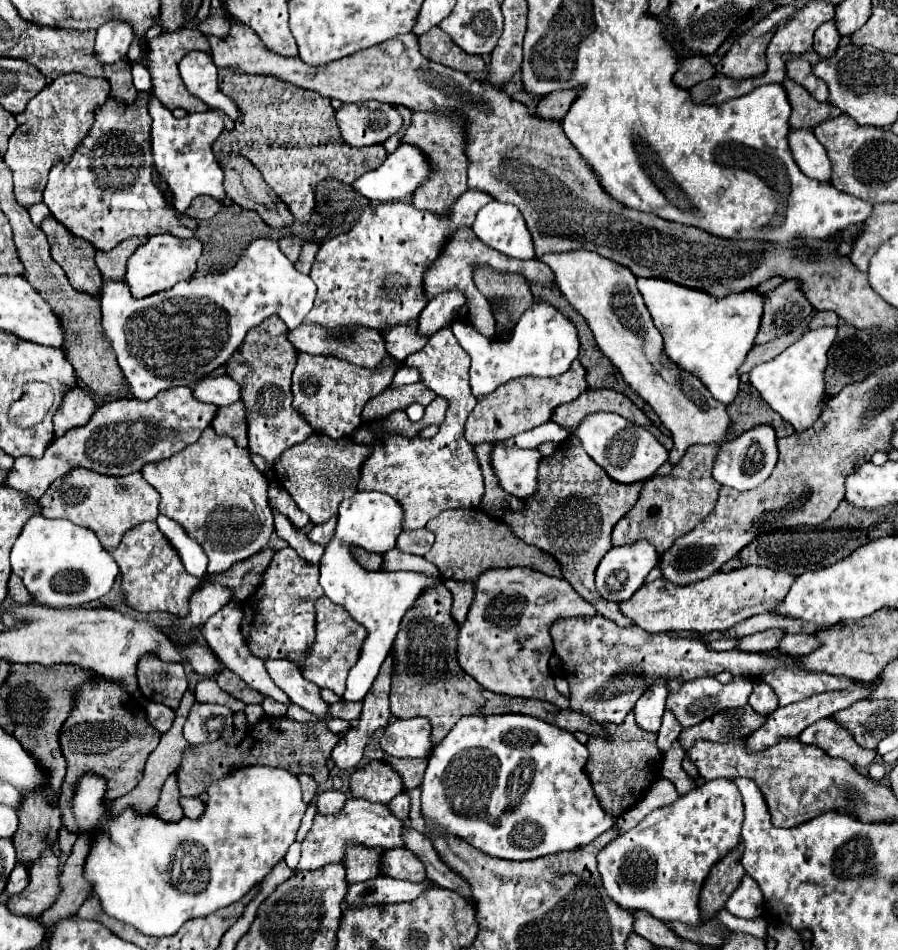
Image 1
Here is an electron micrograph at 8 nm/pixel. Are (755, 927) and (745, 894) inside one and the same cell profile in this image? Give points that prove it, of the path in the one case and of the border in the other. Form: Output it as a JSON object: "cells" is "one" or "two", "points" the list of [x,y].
{"cells":"two","points":[[725,908],[730,913],[732,913],[732,915],[737,915],[741,919],[756,919],[759,916],[764,915]]}

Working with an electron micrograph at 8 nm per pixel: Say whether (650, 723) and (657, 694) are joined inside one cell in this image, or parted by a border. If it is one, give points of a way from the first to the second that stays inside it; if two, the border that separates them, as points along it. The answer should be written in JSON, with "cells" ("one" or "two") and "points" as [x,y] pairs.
{"cells":"one","points":[[645,711]]}

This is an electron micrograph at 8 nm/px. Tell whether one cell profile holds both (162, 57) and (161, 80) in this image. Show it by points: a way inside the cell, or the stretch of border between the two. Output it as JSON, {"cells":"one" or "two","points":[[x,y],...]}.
{"cells":"one","points":[[162,68]]}

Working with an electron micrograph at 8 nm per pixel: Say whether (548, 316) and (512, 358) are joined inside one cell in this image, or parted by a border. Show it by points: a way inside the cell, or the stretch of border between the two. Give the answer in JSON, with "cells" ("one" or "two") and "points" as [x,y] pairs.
{"cells":"one","points":[[540,322],[528,337]]}

